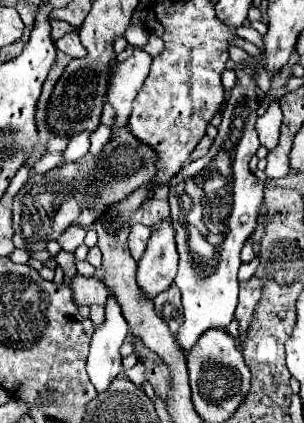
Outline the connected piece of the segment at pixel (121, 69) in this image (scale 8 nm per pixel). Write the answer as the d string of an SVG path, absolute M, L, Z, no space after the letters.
M136 48L128 60L118 64L116 74L112 78L112 86L108 90L108 102L116 110L114 128L126 126L132 112L132 102L150 72L150 64L152 64L152 56L140 48Z

